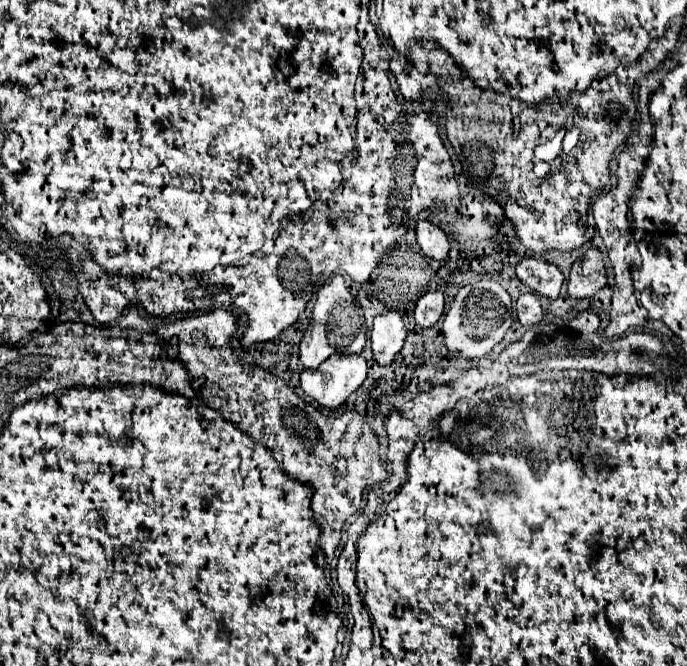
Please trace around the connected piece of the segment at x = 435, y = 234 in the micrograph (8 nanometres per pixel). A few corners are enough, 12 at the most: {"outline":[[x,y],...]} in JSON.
{"outline":[[420,221],[416,239],[428,257],[442,261],[450,243],[438,225]]}

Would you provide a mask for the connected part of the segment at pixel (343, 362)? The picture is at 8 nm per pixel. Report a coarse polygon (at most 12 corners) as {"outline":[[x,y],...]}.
{"outline":[[332,355],[300,387],[334,411],[364,383],[362,355]]}

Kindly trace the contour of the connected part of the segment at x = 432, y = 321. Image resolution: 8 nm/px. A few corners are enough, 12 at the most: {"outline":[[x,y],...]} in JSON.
{"outline":[[440,291],[424,293],[414,309],[420,327],[430,329],[444,313]]}

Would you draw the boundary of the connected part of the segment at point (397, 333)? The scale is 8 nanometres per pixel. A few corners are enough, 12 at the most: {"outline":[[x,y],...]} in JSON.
{"outline":[[398,311],[376,317],[372,359],[392,365],[406,329]]}

